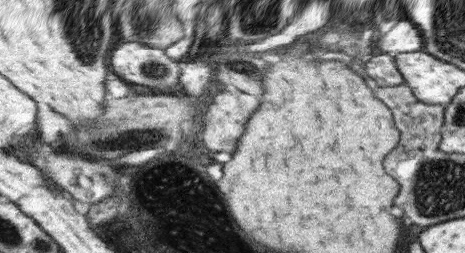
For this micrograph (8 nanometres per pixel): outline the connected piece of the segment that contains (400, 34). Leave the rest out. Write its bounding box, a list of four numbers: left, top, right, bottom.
[375,18,425,55]

